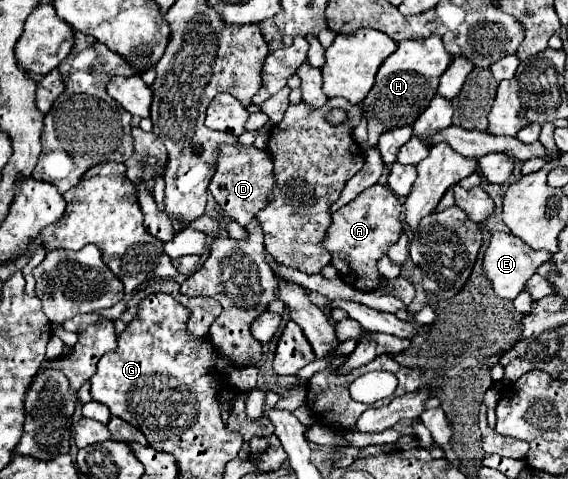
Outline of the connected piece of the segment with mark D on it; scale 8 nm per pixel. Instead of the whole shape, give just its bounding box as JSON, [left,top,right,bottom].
[209,145,275,227]

